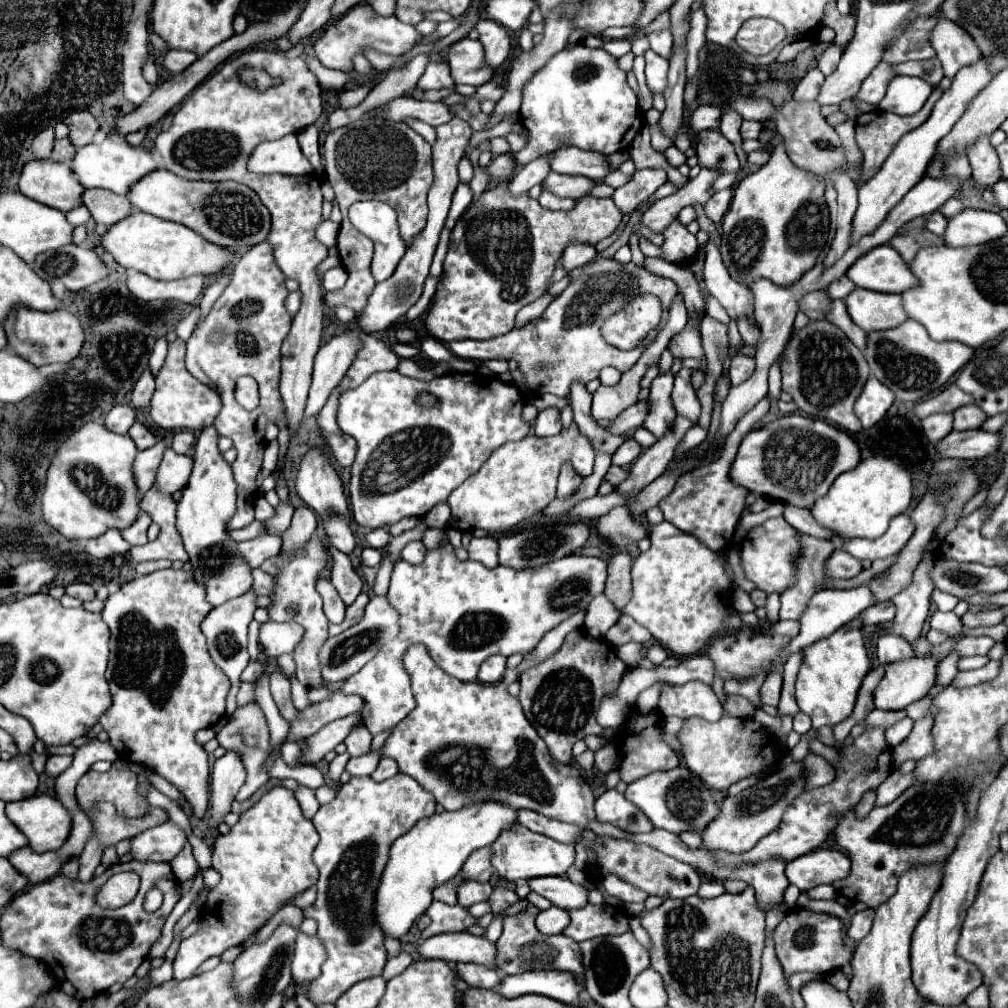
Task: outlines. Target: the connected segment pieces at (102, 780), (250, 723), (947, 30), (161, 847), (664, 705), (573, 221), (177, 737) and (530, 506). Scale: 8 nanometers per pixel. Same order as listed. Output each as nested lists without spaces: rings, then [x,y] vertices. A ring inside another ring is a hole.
[[[112,767],[106,773],[88,771],[76,785],[76,797],[84,807],[90,807],[100,797],[100,801],[112,801],[118,813],[126,817],[144,817],[150,811],[150,803],[136,789],[138,781],[130,769]]]
[[[248,703],[244,707],[238,707],[234,711],[234,715],[228,719],[228,723],[222,727],[222,731],[218,733],[218,741],[224,749],[228,749],[228,751],[232,749],[232,751],[240,753],[240,759],[244,763],[244,769],[246,769],[248,777],[246,777],[246,783],[242,785],[240,793],[236,795],[236,799],[246,801],[252,793],[256,793],[270,779],[268,767],[274,761],[272,743],[270,743],[270,735],[268,735],[268,723],[266,723],[266,717],[264,717],[262,709],[256,703]]]
[[[938,17],[936,27],[930,31],[930,45],[942,63],[944,75],[950,79],[958,73],[958,69],[980,57],[980,49],[972,35],[944,17]]]
[[[162,823],[146,829],[130,839],[130,855],[134,861],[172,861],[184,847],[186,833],[174,823]]]
[[[698,681],[684,685],[666,685],[664,693],[660,695],[658,709],[662,711],[662,715],[674,715],[682,719],[700,717],[706,721],[718,721],[722,717],[722,705],[714,691]]]
[[[506,183],[484,191],[482,197],[468,207],[468,211],[452,229],[448,255],[444,261],[444,279],[438,283],[436,303],[426,313],[426,331],[444,343],[456,339],[492,339],[508,333],[508,329],[514,327],[516,313],[548,291],[548,281],[554,273],[554,265],[562,257],[566,245],[570,241],[588,241],[596,245],[600,239],[608,237],[622,219],[622,211],[610,197],[582,197],[572,211],[560,213],[540,207],[540,203],[536,199],[530,199],[528,195],[508,197]],[[512,219],[516,223],[516,233],[510,233]]]
[[[162,569],[124,583],[120,591],[106,599],[102,617],[112,631],[110,661],[106,669],[112,705],[98,721],[108,731],[110,743],[122,759],[142,763],[176,785],[192,805],[196,817],[204,817],[208,807],[210,765],[204,747],[194,741],[194,735],[198,729],[218,723],[226,713],[226,695],[230,691],[230,679],[212,661],[206,649],[206,637],[200,631],[202,619],[212,609],[204,595],[206,587],[198,583],[192,573],[186,573],[184,569]]]
[[[572,421],[568,429],[552,437],[526,435],[520,441],[504,443],[498,447],[484,467],[468,477],[450,497],[448,505],[452,509],[450,523],[460,531],[484,529],[488,533],[502,533],[524,519],[540,513],[556,498],[560,467],[570,463],[576,473],[590,475],[594,467],[594,449],[590,441],[580,433],[578,425]]]

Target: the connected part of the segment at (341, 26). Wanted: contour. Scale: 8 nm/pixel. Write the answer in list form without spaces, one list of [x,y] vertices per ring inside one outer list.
[[[360,3],[342,17],[338,17],[336,23],[326,27],[326,31],[314,41],[314,55],[322,65],[330,69],[352,71],[354,69],[352,57],[362,55],[364,49],[374,49],[384,55],[402,55],[410,51],[420,37],[422,35],[412,25],[406,25],[396,17],[380,17],[368,3]]]

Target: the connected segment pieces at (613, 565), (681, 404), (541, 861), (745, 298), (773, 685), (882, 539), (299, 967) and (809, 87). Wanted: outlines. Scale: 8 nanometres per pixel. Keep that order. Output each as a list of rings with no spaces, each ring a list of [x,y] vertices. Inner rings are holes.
[[[620,551],[612,557],[608,565],[608,581],[604,595],[616,605],[616,609],[622,611],[622,607],[630,601],[632,597],[632,583],[630,583],[630,567],[632,567],[632,557],[626,551]]]
[[[686,367],[680,369],[680,373],[676,375],[676,381],[674,381],[672,401],[674,401],[678,415],[684,415],[684,417],[696,421],[700,415],[700,403],[698,403],[696,391],[692,389],[692,383],[690,383],[692,373],[694,373],[694,369],[686,369]]]
[[[514,825],[500,833],[500,837],[494,843],[494,857],[492,865],[494,871],[508,881],[518,879],[532,879],[532,877],[548,877],[548,875],[564,875],[570,865],[574,863],[576,851],[574,845],[564,845],[554,839],[548,839],[544,835],[532,833],[530,829],[524,829],[522,825]]]
[[[712,237],[706,247],[706,257],[708,259],[704,263],[704,279],[706,279],[708,291],[726,307],[728,315],[732,317],[738,319],[744,313],[752,313],[754,311],[752,291],[730,277]]]
[[[770,673],[760,689],[760,697],[764,705],[772,705],[776,707],[780,701],[780,689],[782,689],[782,673]]]
[[[900,513],[898,517],[894,517],[890,521],[890,527],[884,535],[880,535],[878,539],[874,541],[868,541],[868,539],[852,539],[852,541],[844,541],[842,543],[842,549],[852,553],[854,557],[858,557],[860,561],[862,559],[884,559],[884,557],[890,557],[898,551],[904,549],[904,545],[908,543],[908,539],[912,537],[914,533],[914,523],[912,519],[908,517],[908,513]]]
[[[298,933],[296,937],[296,953],[292,959],[292,977],[296,983],[312,981],[320,975],[320,967],[326,961],[326,949],[318,935]]]
[[[810,69],[806,77],[798,83],[794,91],[796,101],[814,101],[816,93],[820,93],[820,85],[824,83],[824,75],[820,69]]]

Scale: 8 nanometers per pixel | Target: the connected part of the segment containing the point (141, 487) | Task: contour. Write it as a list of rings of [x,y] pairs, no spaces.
[[[160,441],[154,447],[140,451],[136,455],[132,473],[134,473],[136,487],[138,487],[138,495],[144,495],[152,487],[152,477],[156,477],[156,469],[160,465],[160,457],[164,455],[164,449],[166,449],[166,445]]]

